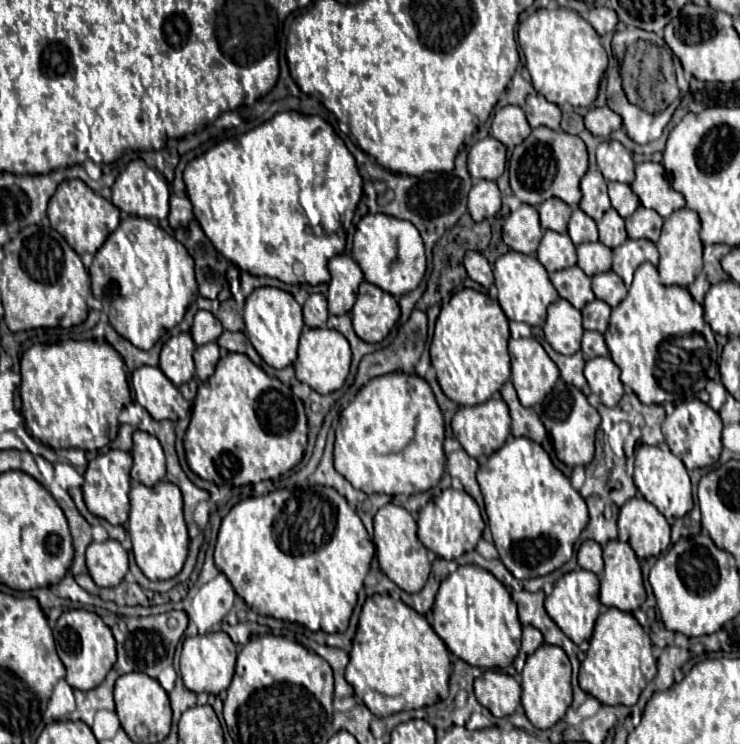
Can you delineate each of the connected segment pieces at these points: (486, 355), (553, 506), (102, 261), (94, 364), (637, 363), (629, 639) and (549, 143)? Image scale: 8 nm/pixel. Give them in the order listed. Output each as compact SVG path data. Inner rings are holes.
M457 291L435 323L431 341L431 363L443 393L459 405L479 405L491 399L509 379L509 321L497 299L475 291Z
M509 437L509 441L489 455L489 459L479 467L477 481L485 499L485 513L489 519L489 529L493 533L493 543L499 551L499 559L517 579L531 579L547 575L561 565L565 565L575 549L575 543L589 521L589 511L585 499L573 489L571 481L553 465L549 453L529 441L529 437Z
M135 215L125 217L119 227L107 237L107 241L95 253L89 275L93 281L93 295L103 303L103 311L109 315L113 329L139 349L151 349L165 331L179 325L185 317L187 305L197 295L193 259L189 257L187 249L159 225Z
M70 339L56 343L37 343L21 357L21 379L21 409L31 435L55 449L77 447L83 451L97 451L109 445L117 437L117 417L131 401L123 359L109 343L103 341Z
M649 263L641 265L641 269L637 269L627 297L615 309L612 309L609 327L605 331L605 341L609 347L611 359L621 369L623 385L631 387L635 391L635 395L639 397L639 401L646 405L663 404L665 401L671 401L675 405L683 403L689 397L693 397L693 393L699 391L703 383L715 379L713 375L719 373L715 333L705 323L703 306L689 295L689 291L685 287L661 285L655 265L649 265ZM671 371L673 373L681 371L681 379L679 381L665 379L665 375Z
M605 609L595 623L587 657L579 669L581 689L605 705L635 705L643 687L657 674L652 647L650 637L631 613Z
M537 127L531 135L513 149L509 161L509 175L511 175L511 189L517 199L527 205L541 205L545 199L557 197L565 201L571 209L579 207L581 189L579 181L587 171L587 149L585 143L577 135L569 135L563 129L549 129Z

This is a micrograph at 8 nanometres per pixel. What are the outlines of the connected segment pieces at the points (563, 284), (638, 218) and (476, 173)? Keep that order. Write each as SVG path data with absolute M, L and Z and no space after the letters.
M577 265L553 273L551 283L555 285L559 297L567 299L577 309L583 309L589 301L595 299L591 291L591 277L587 277Z
M643 205L637 207L637 211L625 219L627 223L627 235L631 239L649 239L649 241L657 241L661 227L663 227L663 219L657 211L653 209L645 209Z
M485 137L469 149L469 173L475 179L495 181L505 171L505 145Z

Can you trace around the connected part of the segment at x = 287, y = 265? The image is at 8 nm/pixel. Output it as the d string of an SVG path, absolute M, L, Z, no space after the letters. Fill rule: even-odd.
M283 111L283 113L277 113L271 121L250 129L247 133L236 137L225 138L221 140L221 143L217 143L213 149L209 149L207 153L203 153L201 157L193 159L185 173L183 173L183 179L185 179L185 185L187 185L187 197L191 199L193 203L193 213L195 213L195 219L201 223L205 235L211 239L211 243L233 263L237 265L239 269L251 273L251 275L267 275L267 277L275 277L283 283L309 283L309 285L319 285L319 283L329 283L329 271L327 271L327 259L329 257L335 257L339 253L343 253L345 249L345 239L347 239L347 229L351 225L351 219L355 215L355 209L357 209L357 203L361 199L361 193L363 193L363 181L359 177L359 171L357 171L357 165L355 165L355 157L349 153L349 149L346 147L344 141L334 131L333 127L329 123L325 123L325 119L321 119L319 115L305 115L305 113L299 113L299 111ZM299 261L305 269L303 277L297 277L293 273L293 263Z

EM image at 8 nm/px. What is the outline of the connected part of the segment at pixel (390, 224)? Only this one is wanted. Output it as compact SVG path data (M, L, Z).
M369 213L361 217L353 235L353 259L359 263L369 283L385 289L395 299L417 289L427 269L425 247L417 227L411 221L397 219L385 213Z

